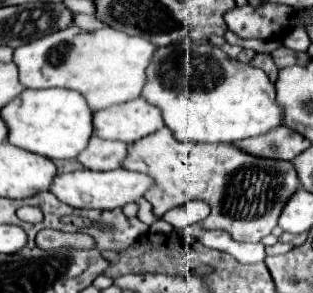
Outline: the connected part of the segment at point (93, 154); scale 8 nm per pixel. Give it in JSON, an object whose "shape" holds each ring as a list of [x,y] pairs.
{"shape":[[[93,137],[89,139],[89,147],[77,155],[77,163],[81,163],[85,169],[97,169],[97,171],[109,171],[123,165],[123,159],[127,157],[127,143],[121,141],[107,141]]]}

